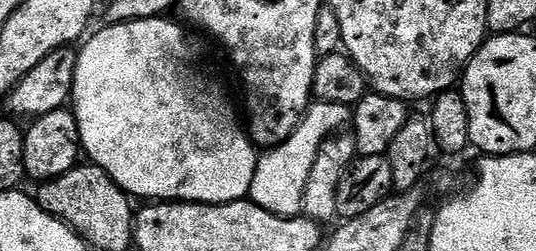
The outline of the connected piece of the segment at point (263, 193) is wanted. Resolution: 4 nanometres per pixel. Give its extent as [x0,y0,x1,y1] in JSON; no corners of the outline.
[248,101,352,217]

